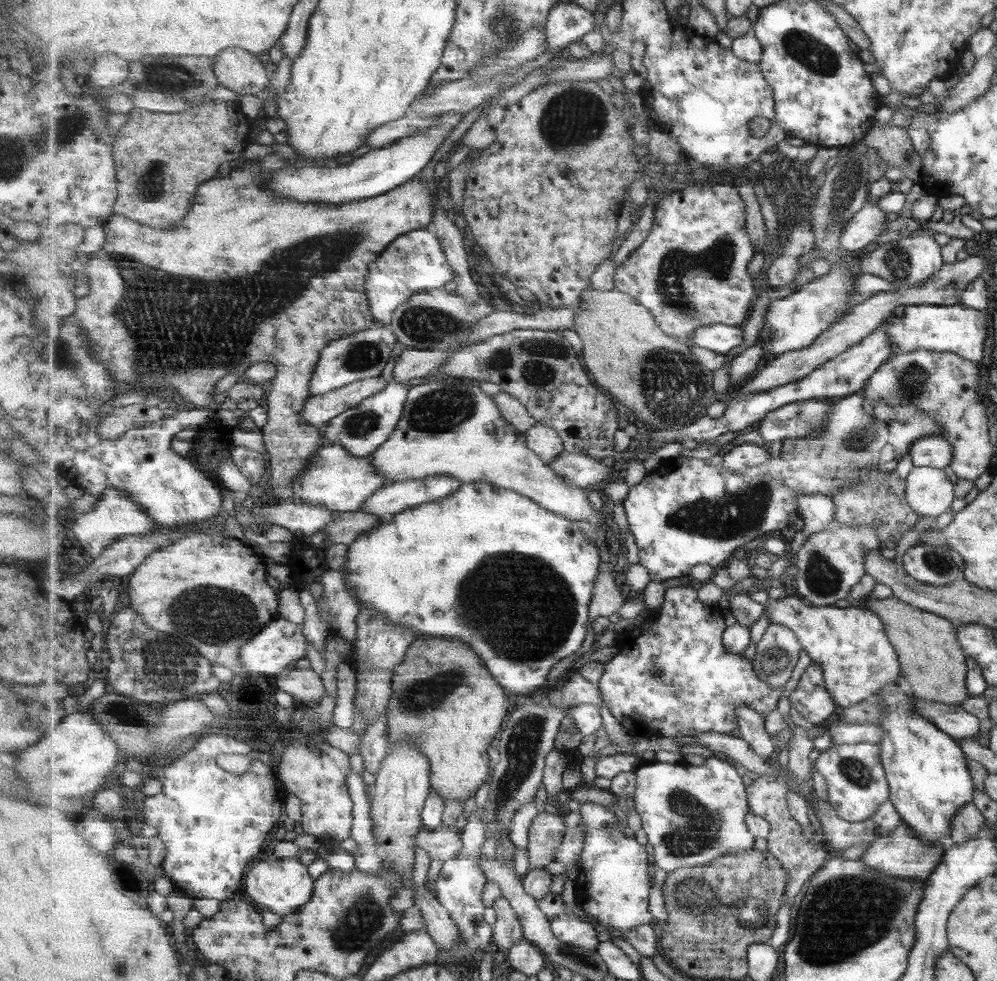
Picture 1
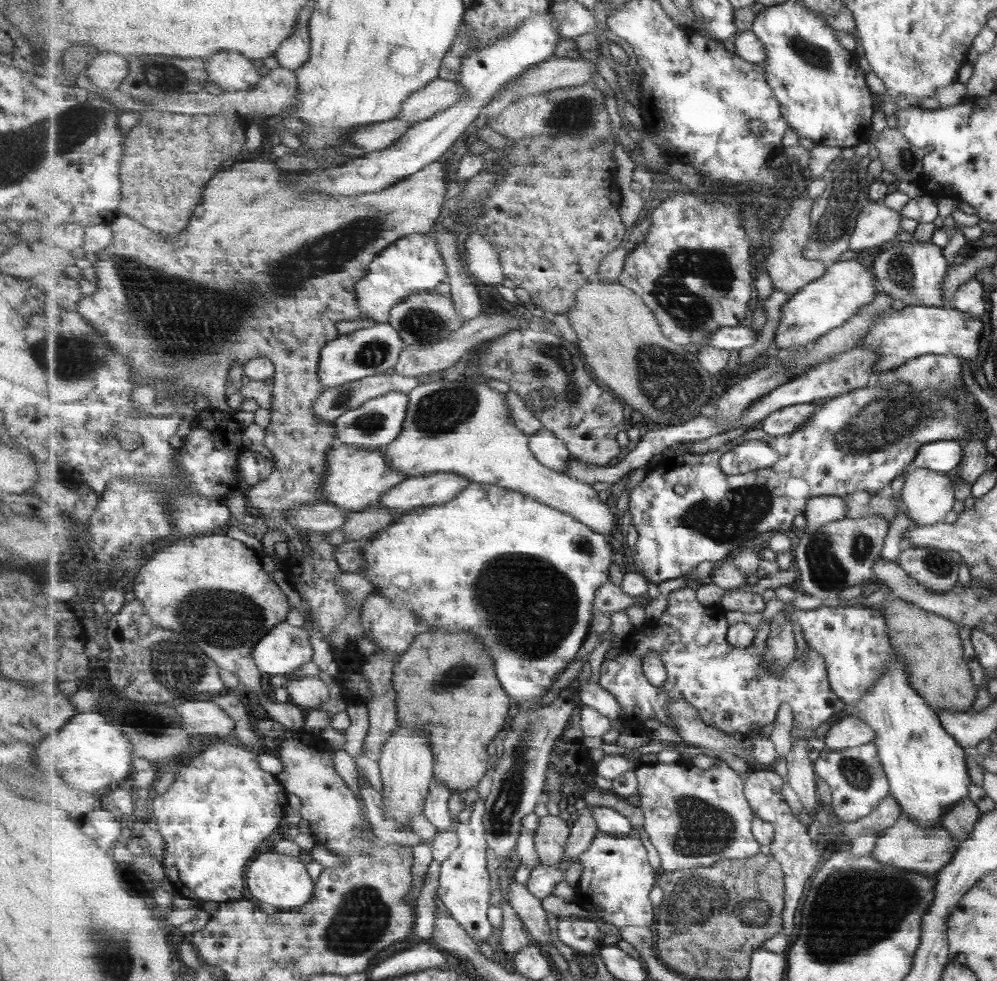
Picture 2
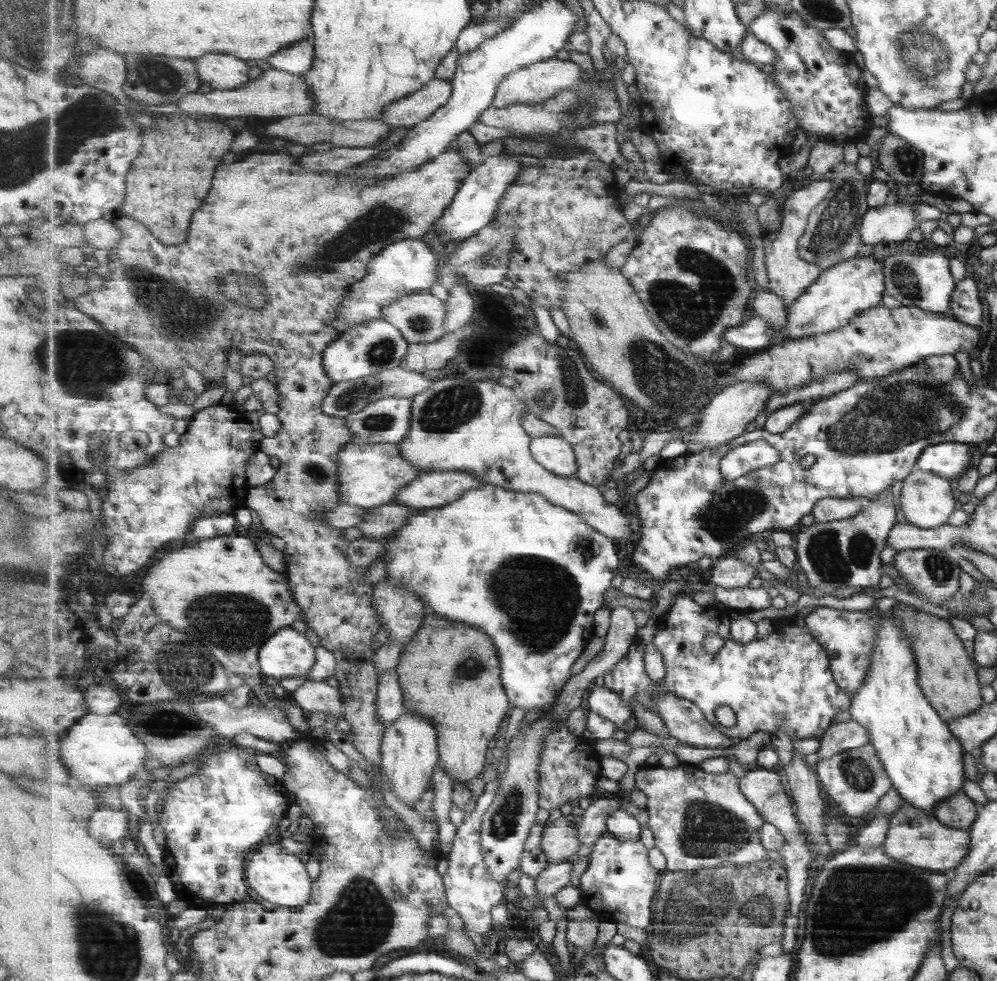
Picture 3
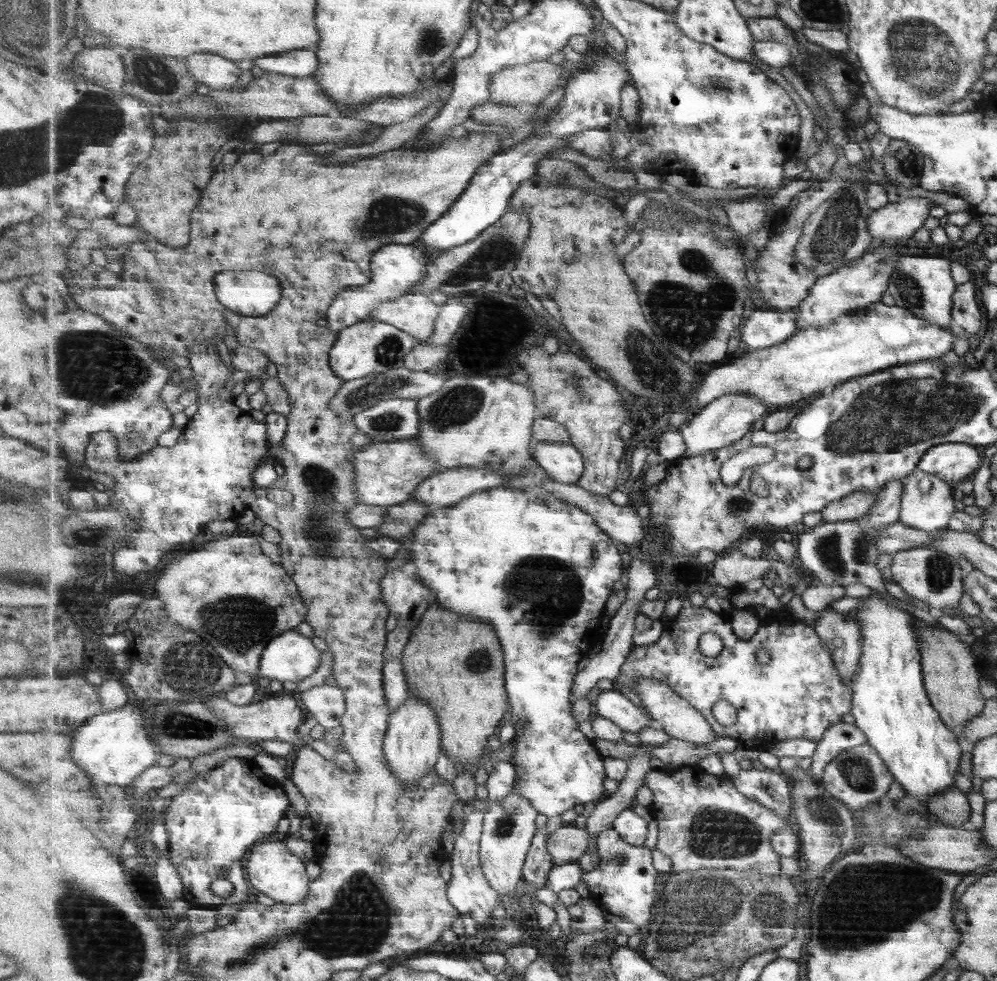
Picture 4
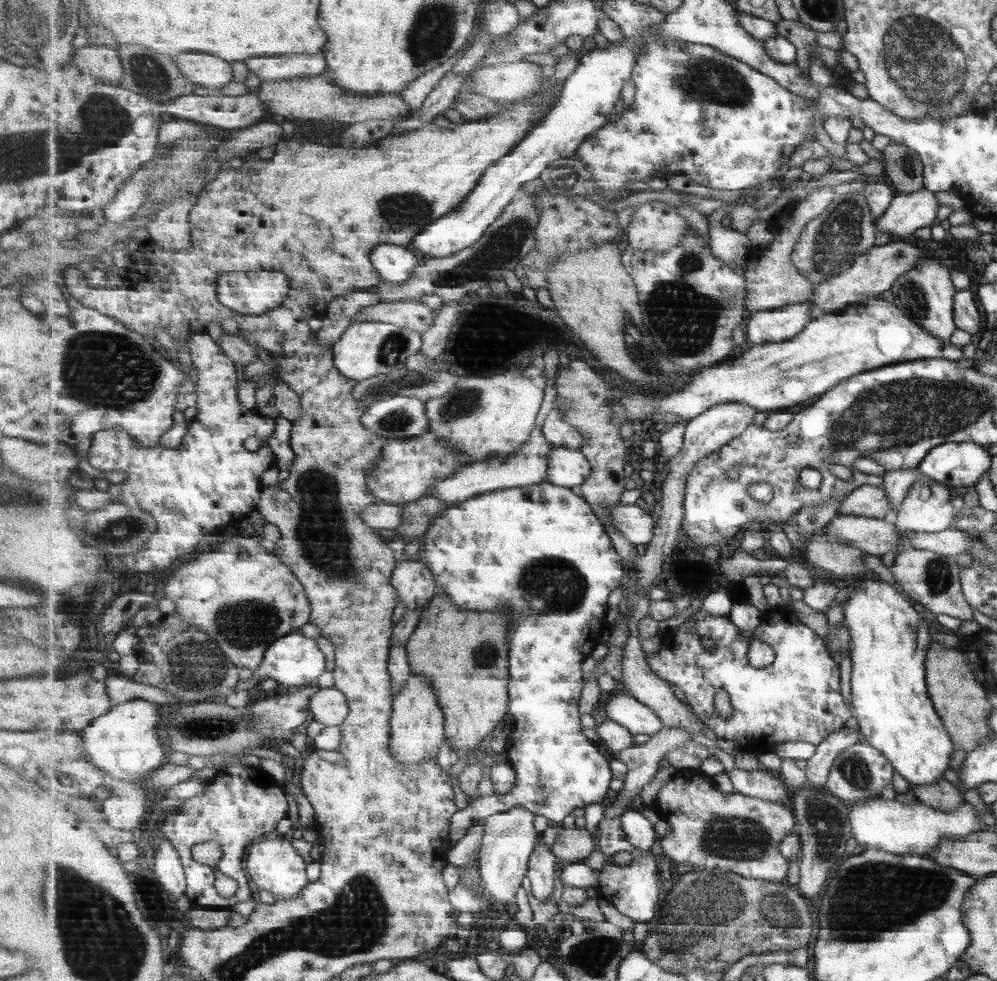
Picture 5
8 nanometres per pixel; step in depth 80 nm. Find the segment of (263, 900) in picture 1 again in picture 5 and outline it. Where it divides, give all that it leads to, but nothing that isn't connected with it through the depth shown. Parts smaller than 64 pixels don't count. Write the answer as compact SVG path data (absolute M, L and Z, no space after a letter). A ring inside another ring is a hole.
M289 836L264 838L251 845L251 850L248 850L247 870L258 888L269 891L276 900L295 900L310 883L307 878L307 862L303 860L303 856L297 854Z

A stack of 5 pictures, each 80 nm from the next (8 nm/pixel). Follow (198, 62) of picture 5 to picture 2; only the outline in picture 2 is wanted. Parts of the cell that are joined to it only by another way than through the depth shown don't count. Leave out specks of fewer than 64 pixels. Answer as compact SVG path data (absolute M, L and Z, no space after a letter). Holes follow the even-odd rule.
M237 50L225 51L213 55L205 59L205 62L207 65L207 72L209 72L209 78L211 78L211 83L216 84L223 92L249 92L249 90L257 88L257 85L261 83L262 77L253 59L243 57Z

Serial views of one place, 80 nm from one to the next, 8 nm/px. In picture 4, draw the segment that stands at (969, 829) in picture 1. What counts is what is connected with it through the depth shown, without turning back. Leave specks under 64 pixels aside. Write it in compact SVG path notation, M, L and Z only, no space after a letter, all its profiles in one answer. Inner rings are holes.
M955 786L930 796L925 804L928 812L947 827L962 827L969 820L969 804L965 794Z

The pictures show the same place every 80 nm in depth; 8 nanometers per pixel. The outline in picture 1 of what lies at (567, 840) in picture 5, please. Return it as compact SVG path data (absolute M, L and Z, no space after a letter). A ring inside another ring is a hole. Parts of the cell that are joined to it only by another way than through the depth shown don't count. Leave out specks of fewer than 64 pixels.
M543 811L533 819L528 842L530 872L554 861L555 851L561 846L567 829L562 815Z

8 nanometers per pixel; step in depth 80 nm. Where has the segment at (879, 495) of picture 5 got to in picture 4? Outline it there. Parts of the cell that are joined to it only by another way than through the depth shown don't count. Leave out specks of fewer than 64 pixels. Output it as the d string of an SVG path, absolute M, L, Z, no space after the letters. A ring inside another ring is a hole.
M855 492L850 496L843 498L837 502L831 502L825 510L823 510L823 519L826 523L847 522L860 519L869 514L869 510L873 508L875 501L878 500L877 494Z

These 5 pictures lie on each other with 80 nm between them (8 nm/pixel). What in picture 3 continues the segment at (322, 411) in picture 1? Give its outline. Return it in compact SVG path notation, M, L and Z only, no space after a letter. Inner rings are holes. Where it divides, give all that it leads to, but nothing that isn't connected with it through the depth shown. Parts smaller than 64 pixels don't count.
M399 368L384 370L365 378L353 381L343 381L334 384L332 391L325 397L322 409L325 414L335 417L345 417L348 413L357 412L369 406L372 402L390 396L413 398L417 393L427 390L431 386L429 377L421 372L409 372Z

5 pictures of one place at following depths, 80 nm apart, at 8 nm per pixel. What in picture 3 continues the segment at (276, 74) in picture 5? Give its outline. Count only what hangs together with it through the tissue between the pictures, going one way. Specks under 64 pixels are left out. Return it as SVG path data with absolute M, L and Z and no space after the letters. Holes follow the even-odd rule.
M307 38L283 48L276 55L269 57L267 62L271 68L275 67L275 70L304 77L311 70L315 57L313 38Z

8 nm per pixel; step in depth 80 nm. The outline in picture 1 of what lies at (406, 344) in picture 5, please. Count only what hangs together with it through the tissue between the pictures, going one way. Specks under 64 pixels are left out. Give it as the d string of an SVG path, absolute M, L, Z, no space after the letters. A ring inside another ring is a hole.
M373 326L369 330L330 342L330 345L322 350L314 377L310 382L310 393L312 396L319 396L359 380L381 376L383 368L391 358L391 350L395 342L398 340L390 326Z

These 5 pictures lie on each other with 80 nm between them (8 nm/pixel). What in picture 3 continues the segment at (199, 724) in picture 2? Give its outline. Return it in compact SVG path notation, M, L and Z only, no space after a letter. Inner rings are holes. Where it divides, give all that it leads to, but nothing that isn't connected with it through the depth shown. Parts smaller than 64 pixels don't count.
M289 695L284 698L274 701L275 707L267 704L258 704L256 702L250 702L240 709L233 709L229 706L222 696L210 696L205 698L205 702L195 702L192 709L197 713L197 716L208 722L216 734L221 736L227 736L228 739L235 738L237 734L241 732L247 732L257 738L262 738L263 740L268 740L269 742L282 743L282 742L294 742L295 738L300 736L300 732L295 731L293 724L287 720L287 716L283 715L278 707L283 707L284 701L293 703Z

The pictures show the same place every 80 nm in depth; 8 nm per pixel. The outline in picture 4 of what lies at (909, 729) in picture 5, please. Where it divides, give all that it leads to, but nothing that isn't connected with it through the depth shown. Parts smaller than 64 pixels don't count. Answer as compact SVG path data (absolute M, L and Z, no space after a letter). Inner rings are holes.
M875 592L871 597L861 598L862 604L851 614L859 624L862 632L862 656L859 657L858 673L851 682L852 709L854 725L864 734L866 743L875 749L887 766L887 771L894 781L902 786L905 793L925 804L926 800L942 790L955 786L959 764L959 746L955 736L939 718L938 711L929 706L927 694L922 682L921 653L919 651L918 634L909 628L909 616L897 608L889 608L883 604L883 598Z

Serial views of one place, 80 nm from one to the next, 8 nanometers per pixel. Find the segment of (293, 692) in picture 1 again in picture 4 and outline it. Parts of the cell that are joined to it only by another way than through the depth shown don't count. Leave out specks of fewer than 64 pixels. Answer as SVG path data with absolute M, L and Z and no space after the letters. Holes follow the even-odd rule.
M322 684L297 695L306 714L313 716L319 725L325 729L342 725L341 719L346 713L346 696L337 685Z

